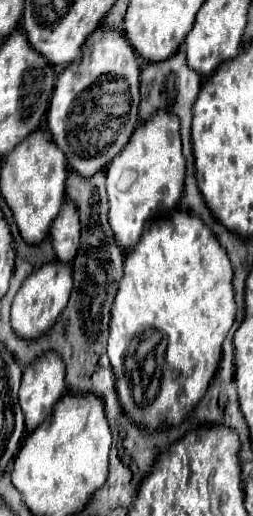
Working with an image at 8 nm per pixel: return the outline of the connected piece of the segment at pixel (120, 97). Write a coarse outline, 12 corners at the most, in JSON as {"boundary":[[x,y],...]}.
{"boundary":[[115,29],[57,77],[47,113],[71,171],[139,127],[139,57]]}

